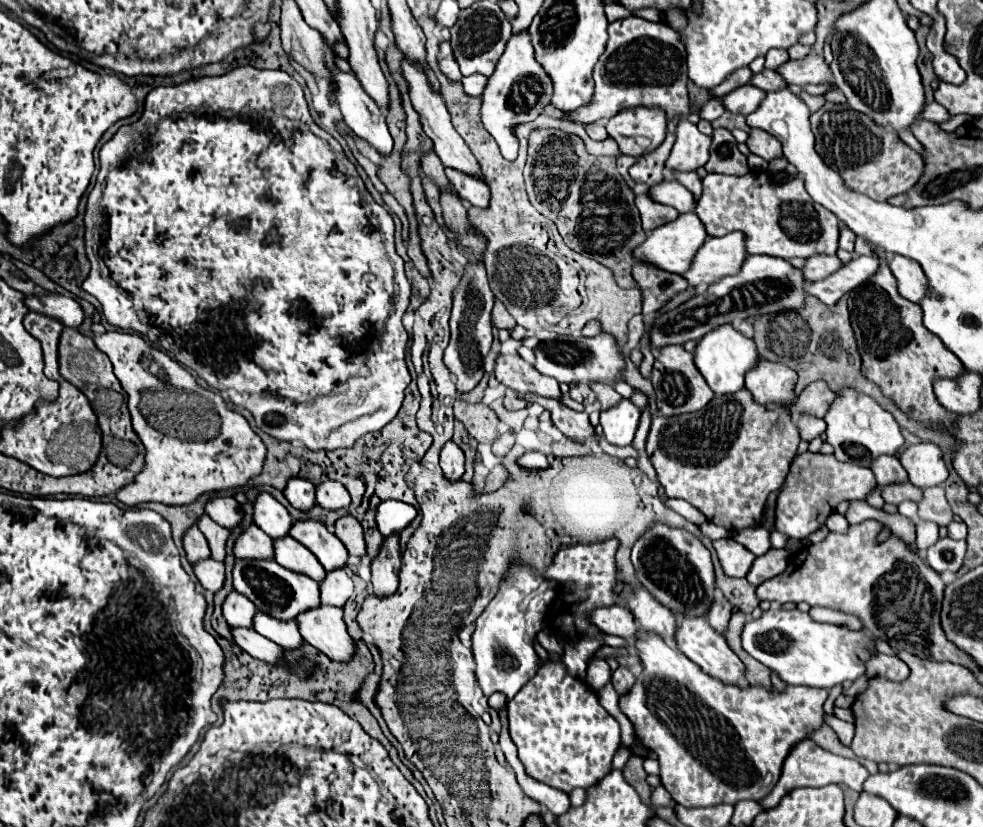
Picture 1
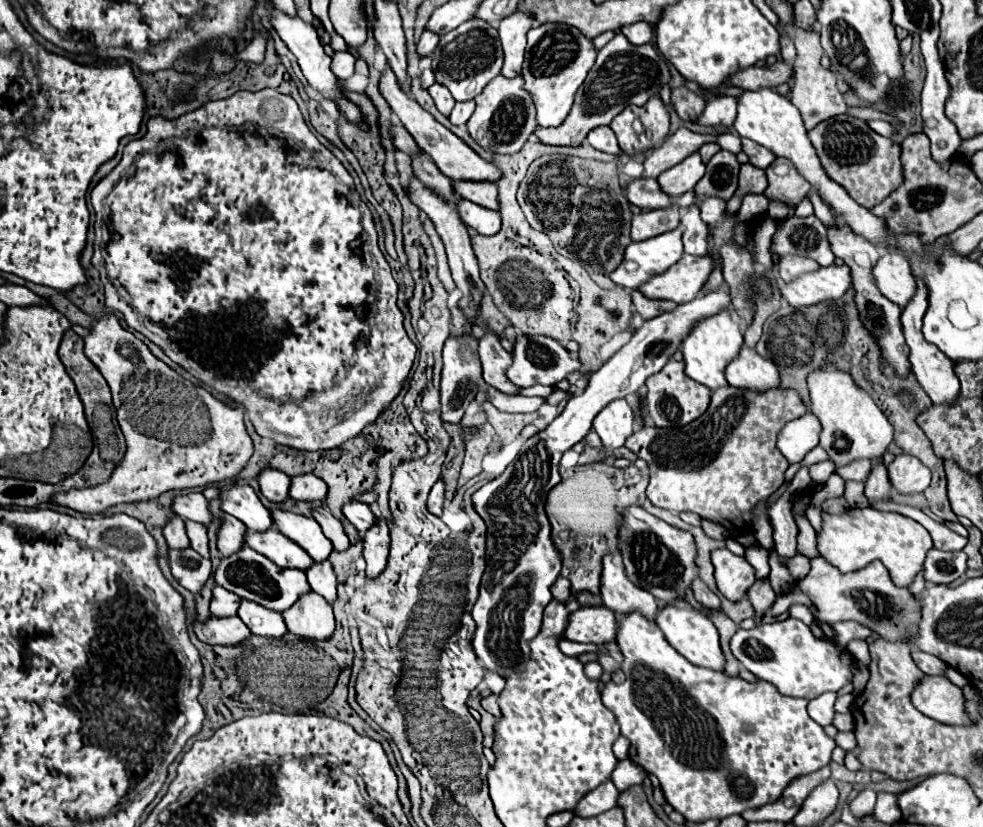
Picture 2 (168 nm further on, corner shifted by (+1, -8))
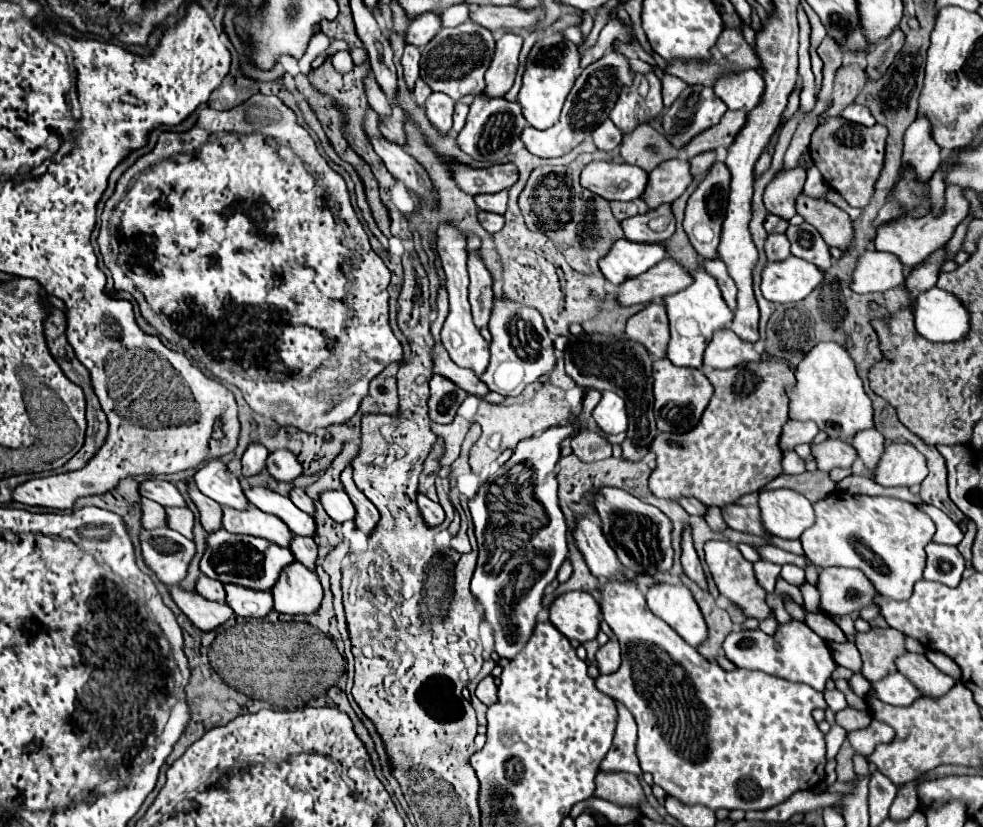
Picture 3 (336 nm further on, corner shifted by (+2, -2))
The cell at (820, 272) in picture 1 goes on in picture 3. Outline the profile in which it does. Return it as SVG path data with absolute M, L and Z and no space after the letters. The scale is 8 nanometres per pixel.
M768 234L764 250L770 262L778 262L790 256L790 242L784 234Z

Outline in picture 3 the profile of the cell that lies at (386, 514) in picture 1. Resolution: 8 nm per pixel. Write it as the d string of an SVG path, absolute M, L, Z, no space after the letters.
M324 490L320 494L320 502L326 510L326 514L334 520L334 522L346 522L346 520L354 520L356 510L354 504L350 502L350 498L346 496L346 492L342 490Z

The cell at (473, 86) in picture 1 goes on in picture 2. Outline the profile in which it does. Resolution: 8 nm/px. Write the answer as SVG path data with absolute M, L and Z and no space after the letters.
M465 100L465 102L457 102L455 104L455 108L453 108L453 112L451 112L451 116L449 116L449 120L453 122L453 124L467 124L467 120L471 118L471 114L473 114L473 110L475 110L475 100Z

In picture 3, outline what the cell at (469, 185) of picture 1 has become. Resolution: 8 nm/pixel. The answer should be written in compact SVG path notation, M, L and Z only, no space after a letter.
M480 212L480 214L478 214L478 220L480 220L480 224L482 224L490 234L500 232L502 226L504 226L504 216L492 214L492 212Z

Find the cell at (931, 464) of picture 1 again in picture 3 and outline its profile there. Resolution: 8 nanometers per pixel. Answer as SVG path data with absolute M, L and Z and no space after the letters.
M888 444L874 470L880 486L914 486L928 476L926 458L912 444Z

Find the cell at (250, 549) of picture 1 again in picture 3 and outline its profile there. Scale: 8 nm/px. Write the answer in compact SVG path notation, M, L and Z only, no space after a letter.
M188 478L186 484L188 484L188 496L190 496L190 500L192 500L192 502L196 504L196 508L200 510L200 522L202 522L204 530L206 530L206 532L218 530L218 528L222 526L222 508L220 508L220 504L214 502L214 500L210 500L210 498L206 498L206 496L194 486L194 480L192 480L192 478Z

